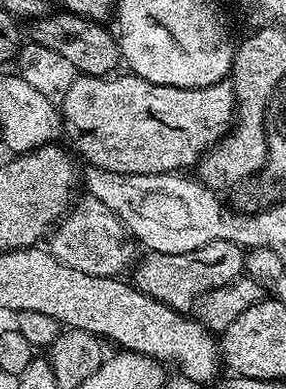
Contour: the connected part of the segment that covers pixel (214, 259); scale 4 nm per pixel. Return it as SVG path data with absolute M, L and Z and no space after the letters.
M226 241L208 243L191 253L147 252L145 256L143 261L141 258L133 266L133 286L144 295L160 300L168 307L179 311L193 310L213 289L231 285L243 276L246 267L244 249L236 243Z

